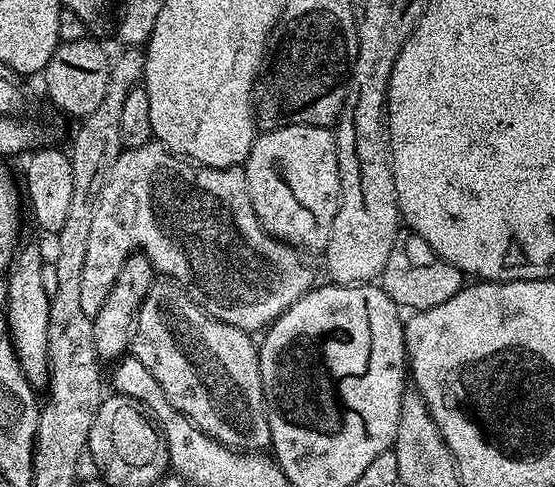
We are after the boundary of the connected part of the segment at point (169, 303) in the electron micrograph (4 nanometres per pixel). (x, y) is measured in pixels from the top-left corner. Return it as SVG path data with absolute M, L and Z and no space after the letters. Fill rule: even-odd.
M161 277L154 282L142 301L141 307L137 309L131 334L131 354L139 361L143 361L143 365L147 365L147 369L151 369L151 377L155 377L155 381L159 381L159 389L163 389L167 401L171 401L171 405L175 405L175 409L179 409L179 413L187 416L204 435L210 435L212 439L219 441L233 451L261 453L271 444L271 429L265 412L263 381L261 380L261 357L258 344L255 339L253 343L253 339L254 336L250 332L235 329L235 325L220 323L218 319L211 317L186 291L181 290L174 280Z

